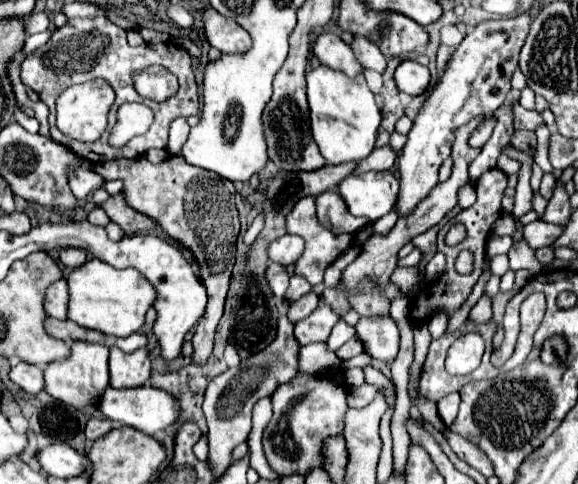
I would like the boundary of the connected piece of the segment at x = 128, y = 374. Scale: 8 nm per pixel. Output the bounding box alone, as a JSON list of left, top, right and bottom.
[109,348,151,388]

